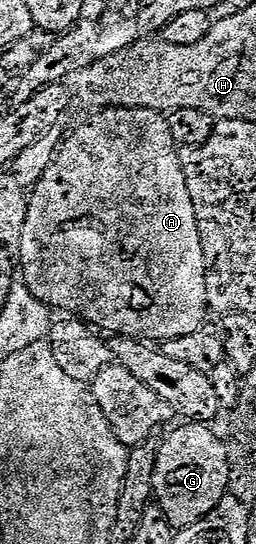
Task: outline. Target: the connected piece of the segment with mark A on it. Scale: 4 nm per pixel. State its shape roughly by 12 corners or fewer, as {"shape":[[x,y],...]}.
{"shape":[[107,109],[29,194],[51,310],[171,341],[207,324],[166,117]]}

